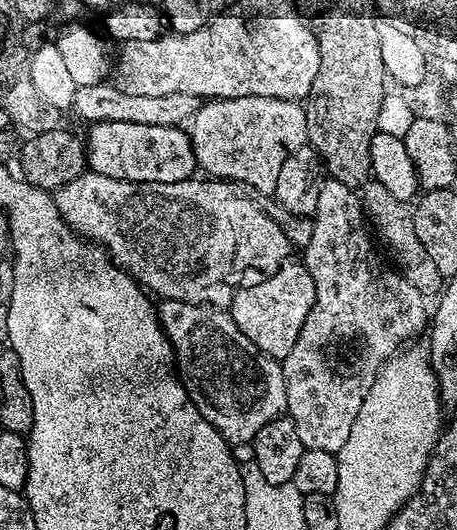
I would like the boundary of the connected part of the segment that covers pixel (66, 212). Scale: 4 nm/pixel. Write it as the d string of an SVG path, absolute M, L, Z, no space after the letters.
M85 170L74 182L57 188L58 214L71 232L104 249L112 263L149 293L165 300L227 309L234 294L253 282L273 276L290 256L288 239L254 199L239 196L227 180L193 178L182 182L130 182Z

